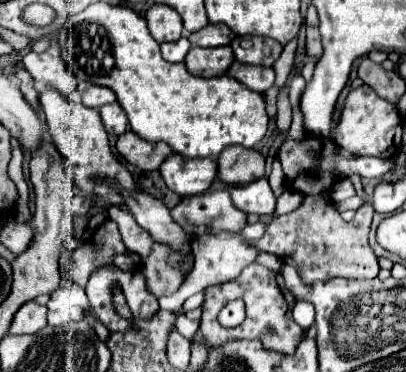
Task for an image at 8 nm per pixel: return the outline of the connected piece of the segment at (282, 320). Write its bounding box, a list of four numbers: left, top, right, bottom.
[192,262,304,356]

